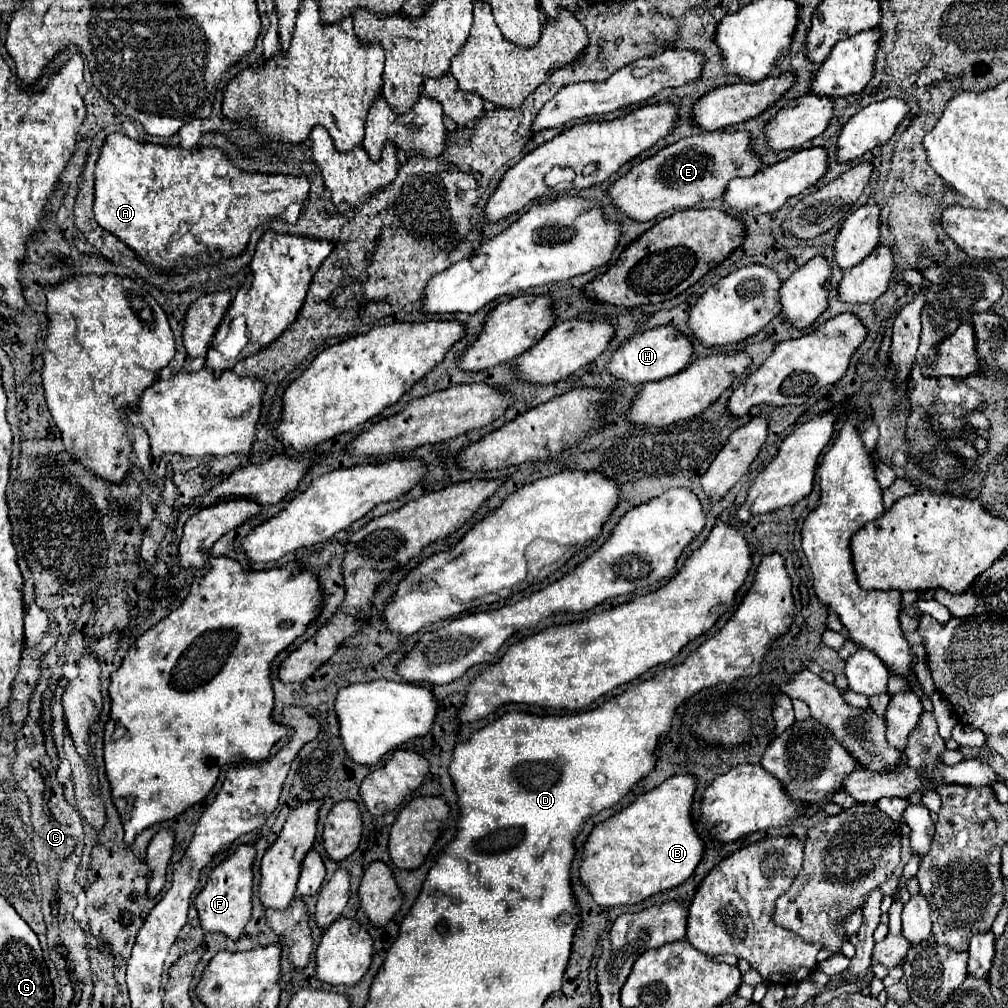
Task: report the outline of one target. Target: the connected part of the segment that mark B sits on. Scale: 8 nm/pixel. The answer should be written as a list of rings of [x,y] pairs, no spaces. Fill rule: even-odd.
[[[690,774],[672,776],[594,826],[582,846],[580,880],[598,906],[640,904],[652,894],[682,884],[694,872],[704,850],[690,822],[694,790],[696,782]]]

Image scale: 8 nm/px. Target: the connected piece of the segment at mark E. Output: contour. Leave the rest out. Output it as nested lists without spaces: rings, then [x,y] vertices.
[[[724,130],[706,132],[706,134],[700,134],[700,136],[692,136],[692,138],[684,138],[684,140],[678,140],[674,144],[668,144],[662,150],[658,150],[654,156],[634,164],[626,176],[618,178],[606,190],[606,194],[608,194],[608,198],[612,200],[612,206],[618,212],[626,214],[628,218],[632,218],[636,222],[648,222],[662,212],[678,212],[678,210],[694,208],[702,200],[720,198],[732,178],[752,176],[754,172],[758,172],[758,168],[760,168],[760,162],[754,156],[754,152],[750,150],[748,132],[724,132]]]

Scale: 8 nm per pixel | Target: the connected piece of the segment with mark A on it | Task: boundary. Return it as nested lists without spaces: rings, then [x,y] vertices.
[[[110,134],[104,140],[96,160],[94,216],[102,228],[124,240],[144,262],[168,272],[172,268],[216,265],[224,257],[234,257],[244,250],[252,230],[268,218],[296,222],[308,196],[306,176],[262,174],[240,170],[234,160],[216,146],[182,150],[164,144],[134,142],[126,134]]]

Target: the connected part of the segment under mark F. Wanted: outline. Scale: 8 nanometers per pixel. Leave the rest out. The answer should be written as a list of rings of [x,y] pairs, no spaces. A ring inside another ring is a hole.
[[[252,844],[240,846],[228,860],[220,862],[216,868],[210,870],[206,886],[200,890],[200,894],[194,900],[194,906],[198,910],[200,924],[206,932],[222,932],[232,940],[238,940],[244,932],[244,926],[250,920],[252,910],[252,862],[254,862],[256,850]]]

